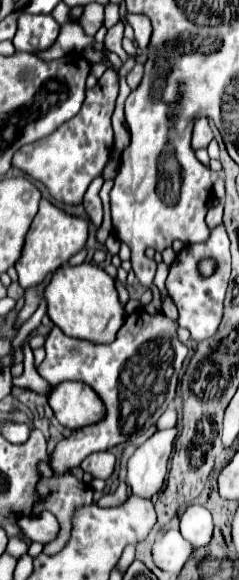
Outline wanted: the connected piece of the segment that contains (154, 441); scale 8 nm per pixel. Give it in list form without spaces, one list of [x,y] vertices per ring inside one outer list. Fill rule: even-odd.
[[[178,429],[156,431],[148,441],[144,441],[128,461],[128,483],[132,493],[138,497],[152,497],[162,489],[168,459],[174,449],[174,439]]]

